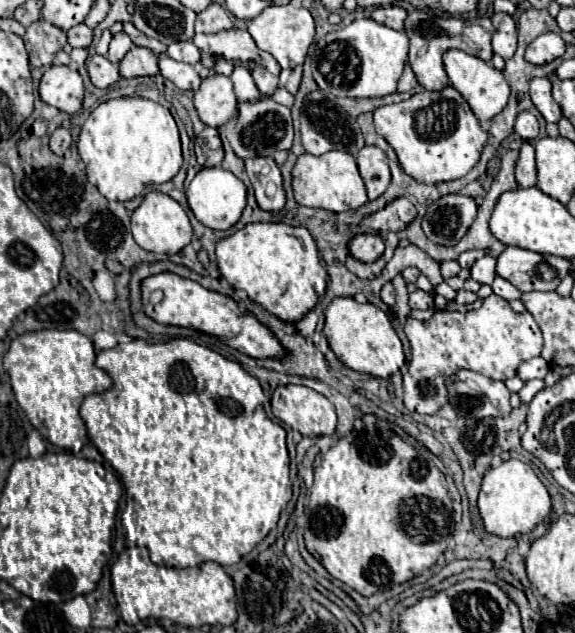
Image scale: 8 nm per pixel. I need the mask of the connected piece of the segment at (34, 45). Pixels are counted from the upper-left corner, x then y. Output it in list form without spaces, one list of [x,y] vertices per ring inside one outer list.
[[[39,19],[27,27],[23,41],[29,53],[29,65],[31,67],[49,67],[57,51],[65,47],[67,35],[65,31],[55,29],[55,25]]]

